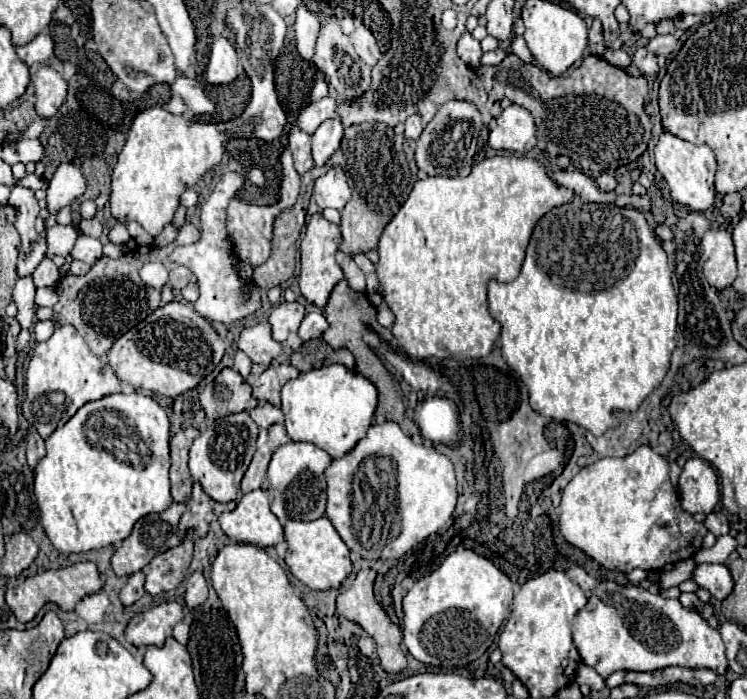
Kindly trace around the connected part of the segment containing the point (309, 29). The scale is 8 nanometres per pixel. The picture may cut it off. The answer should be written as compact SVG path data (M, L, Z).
M300 6L296 10L296 20L292 24L294 32L296 32L296 48L300 52L300 56L306 62L312 62L312 54L314 54L314 42L320 30L320 20L314 12L310 12L308 8Z

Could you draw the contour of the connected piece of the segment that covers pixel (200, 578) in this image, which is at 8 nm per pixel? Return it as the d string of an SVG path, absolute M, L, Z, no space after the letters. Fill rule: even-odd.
M196 570L196 572L186 580L186 596L184 596L186 606L188 606L188 608L200 606L206 598L208 598L206 578L204 578L202 570Z

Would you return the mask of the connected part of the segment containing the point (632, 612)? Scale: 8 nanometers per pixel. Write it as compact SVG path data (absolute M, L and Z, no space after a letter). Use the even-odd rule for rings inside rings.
M600 582L594 594L588 598L586 606L576 614L572 622L574 646L584 664L592 666L602 678L608 678L616 670L634 672L654 672L668 666L688 666L688 668L712 668L724 674L728 660L724 656L724 642L718 630L710 628L700 612L686 610L680 600L668 600L642 586L620 586L616 582Z

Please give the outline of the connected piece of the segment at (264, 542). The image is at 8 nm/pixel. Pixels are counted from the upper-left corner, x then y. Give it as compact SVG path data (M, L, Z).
M264 490L244 494L232 512L218 516L218 522L224 534L236 542L266 548L284 540L282 524L270 512L270 498Z

